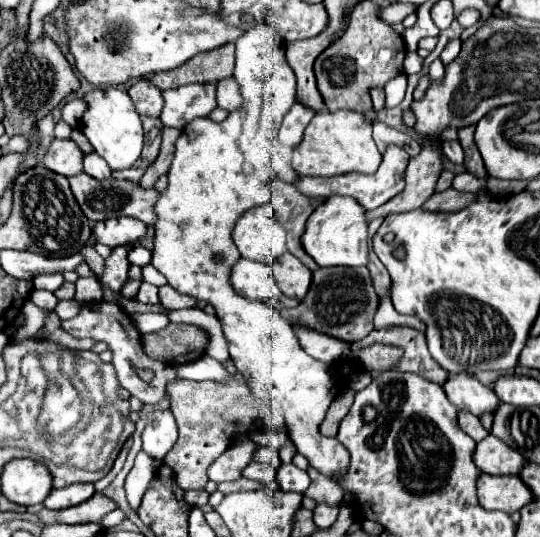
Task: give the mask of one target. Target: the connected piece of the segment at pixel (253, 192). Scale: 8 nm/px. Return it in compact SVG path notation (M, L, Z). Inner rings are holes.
M258 22L236 40L234 78L240 82L242 88L242 96L244 96L242 108L232 112L220 124L212 122L210 118L192 120L190 124L184 126L180 138L176 140L176 152L168 172L168 188L160 194L160 200L156 202L158 222L154 226L156 234L154 234L152 266L160 270L166 276L168 284L176 288L180 294L192 296L196 300L204 300L206 304L214 306L216 316L222 324L222 332L228 342L240 346L252 356L262 356L262 368L256 368L256 372L264 382L264 386L274 396L274 400L280 404L288 434L296 444L298 452L320 474L324 474L330 480L338 480L348 472L350 454L336 438L326 438L318 432L318 424L324 420L330 402L336 398L336 394L342 388L340 380L336 380L336 370L330 364L314 360L302 350L294 330L288 326L288 322L280 316L278 310L274 310L266 302L242 298L232 290L230 284L232 266L236 264L236 260L240 260L240 252L232 240L232 230L244 212L248 212L254 206L268 204L272 200L270 184L276 180L276 172L270 164L272 142L284 114L296 100L294 96L296 78L284 56L284 42L268 24Z

